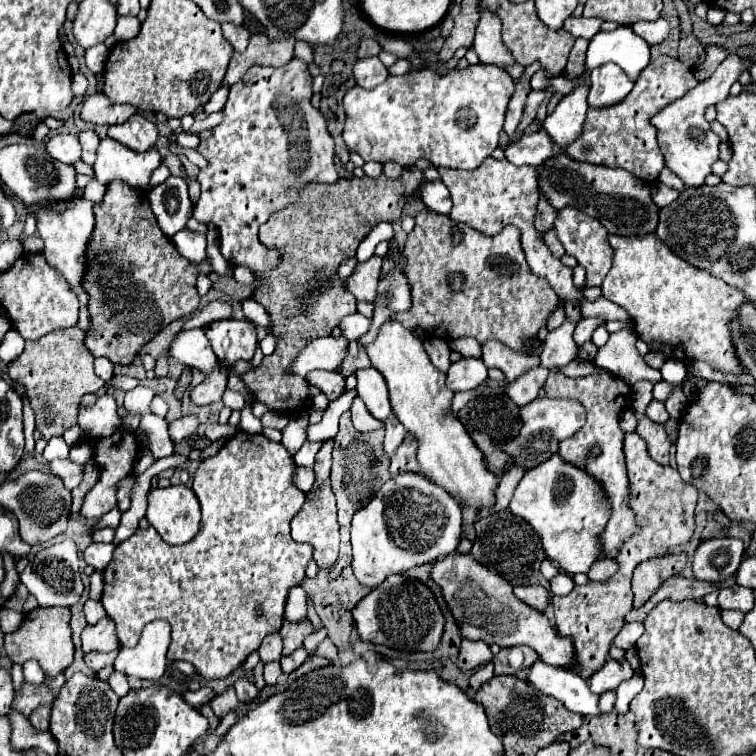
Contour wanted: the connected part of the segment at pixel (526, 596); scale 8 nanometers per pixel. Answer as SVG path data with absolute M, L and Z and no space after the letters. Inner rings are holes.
M520 585L513 588L514 594L524 601L526 605L538 609L538 611L544 611L546 605L548 605L548 589L540 587L540 585Z

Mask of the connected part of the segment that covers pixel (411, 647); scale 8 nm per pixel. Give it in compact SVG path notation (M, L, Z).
M404 575L386 577L384 585L378 585L356 603L352 617L362 641L400 651L432 651L438 647L444 631L444 617L432 591L424 583Z

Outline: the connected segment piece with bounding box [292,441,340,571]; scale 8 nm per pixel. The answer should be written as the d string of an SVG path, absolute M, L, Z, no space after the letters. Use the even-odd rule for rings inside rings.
M326 441L324 447L318 451L316 463L314 463L316 483L306 493L306 503L292 519L292 539L310 543L314 549L312 559L316 561L318 569L324 569L324 571L328 571L338 559L338 545L340 545L340 533L338 533L338 521L336 521L336 497L330 487L330 467L332 467L332 441Z

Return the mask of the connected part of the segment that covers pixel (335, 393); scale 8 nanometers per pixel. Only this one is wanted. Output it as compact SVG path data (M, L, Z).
M312 371L304 379L308 385L318 387L330 401L338 399L344 393L344 377L336 371Z

